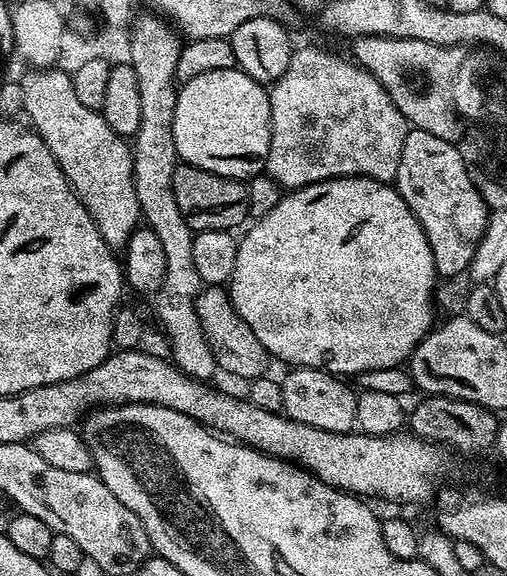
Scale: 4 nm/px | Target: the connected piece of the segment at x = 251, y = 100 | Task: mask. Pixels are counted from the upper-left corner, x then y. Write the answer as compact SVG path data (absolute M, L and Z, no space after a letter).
M243 70L206 71L178 88L175 103L175 147L178 158L186 165L194 165L215 175L248 179L265 169L271 147L271 103L269 89L262 82L251 79Z

